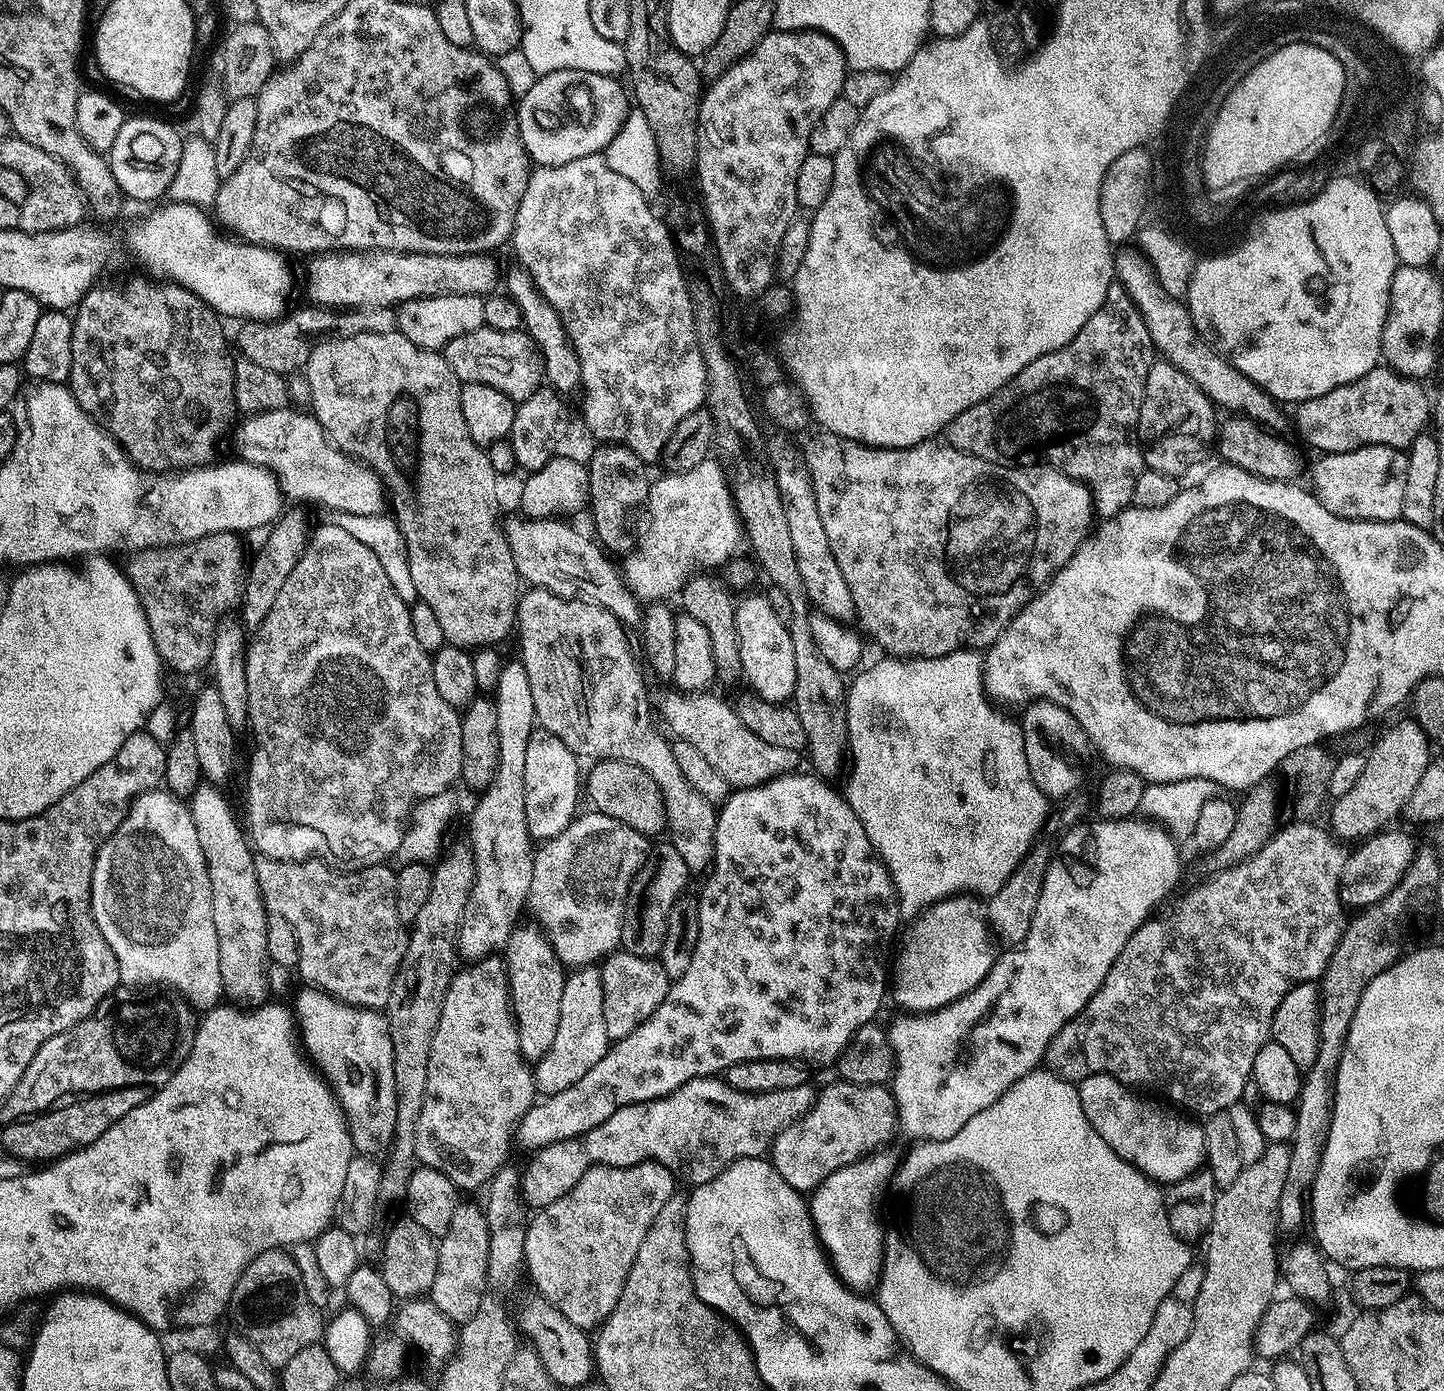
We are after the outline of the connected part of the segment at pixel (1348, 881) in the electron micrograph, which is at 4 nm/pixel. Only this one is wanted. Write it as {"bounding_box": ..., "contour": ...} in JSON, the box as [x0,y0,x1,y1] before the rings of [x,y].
{"bounding_box":[1340,830,1418,910],"contour":[[[1385,830],[1359,841],[1353,852],[1349,851],[1344,857],[1342,874],[1340,875],[1340,900],[1349,909],[1363,910],[1378,903],[1390,890],[1398,886],[1400,879],[1407,875],[1412,866],[1418,846],[1404,832]]]}

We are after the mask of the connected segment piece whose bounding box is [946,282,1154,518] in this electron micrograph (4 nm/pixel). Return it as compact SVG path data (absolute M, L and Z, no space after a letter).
M1114 282L1110 286L1110 290L1106 290L1106 298L1102 302L1102 306L1098 310L1094 310L1094 314L1090 314L1090 322L1086 322L1086 326L1082 326L1082 330L1078 330L1078 334L1074 334L1074 338L1070 338L1070 342L1066 342L1066 346L1062 346L1062 350L1054 350L1050 354L1042 354L1042 358L1034 358L1034 362L1030 362L1030 366L1018 370L1018 374L1014 374L1014 378L1010 378L1010 382L1006 382L1006 386L994 390L994 394L990 394L990 398L978 402L978 406L970 406L970 410L962 410L962 414L958 414L958 418L954 418L954 422L948 424L946 442L966 454L977 456L991 464L1019 462L1024 466L1031 465L1033 463L1033 448L1044 459L1041 461L1047 467L1056 468L1062 474L1069 476L1071 480L1080 480L1088 485L1089 490L1092 492L1093 507L1097 517L1116 516L1122 509L1132 504L1134 482L1138 482L1138 474L1146 471L1144 450L1140 446L1140 437L1136 431L1136 424L1140 421L1140 407L1146 390L1146 378L1150 374L1152 363L1154 363L1154 349L1150 338L1150 330L1147 329L1143 315L1139 312L1135 302L1131 300L1131 296L1127 293L1124 285Z

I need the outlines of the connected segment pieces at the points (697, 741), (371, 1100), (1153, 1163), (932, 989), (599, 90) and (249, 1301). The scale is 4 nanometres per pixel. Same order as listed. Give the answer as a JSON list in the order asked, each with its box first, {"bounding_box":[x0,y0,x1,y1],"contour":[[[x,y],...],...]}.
[{"bounding_box":[660,690,797,789],"contour":[[[708,690],[673,691],[666,693],[660,700],[660,712],[668,723],[667,731],[677,741],[685,740],[697,748],[733,789],[757,788],[767,780],[783,776],[797,767],[797,752],[762,742],[758,734],[746,730],[729,701],[727,704],[726,701],[711,696],[711,691]]]},{"bounding_box":[294,987,398,1158],"contour":[[[301,987],[294,1010],[302,1044],[340,1099],[353,1149],[361,1156],[380,1158],[396,1137],[398,1102],[394,1094],[394,1046],[390,1042],[388,1017],[375,1008],[355,1008],[326,992]]]},{"bounding_box":[1076,1074,1205,1184],"contour":[[[1090,1074],[1079,1080],[1076,1089],[1090,1126],[1102,1134],[1110,1150],[1157,1184],[1177,1184],[1205,1163],[1204,1130],[1195,1119],[1177,1114],[1155,1099],[1145,1098],[1110,1074]]]},{"bounding_box":[890,894,998,1014],"contour":[[[957,894],[940,900],[925,908],[919,916],[911,921],[912,929],[905,931],[904,949],[896,960],[896,972],[894,968],[894,983],[890,988],[890,996],[896,999],[896,1004],[908,1014],[923,1014],[937,1012],[939,1008],[946,1007],[950,1002],[965,996],[974,986],[978,986],[986,978],[986,974],[992,969],[998,952],[992,949],[988,941],[990,936],[990,923],[986,915],[985,905],[975,895]]]},{"bounding_box":[514,70,630,166],"contour":[[[556,70],[533,81],[520,100],[520,109],[517,107],[514,112],[516,131],[533,165],[562,166],[574,162],[574,158],[603,153],[628,117],[630,100],[625,85],[623,88],[615,76],[586,70]]]},{"bounding_box":[230,1247,326,1370],"contour":[[[279,1247],[269,1252],[258,1254],[250,1266],[238,1278],[232,1291],[230,1316],[236,1319],[235,1327],[239,1333],[254,1344],[262,1358],[275,1370],[282,1370],[298,1350],[306,1350],[306,1346],[321,1343],[326,1327],[326,1316],[321,1309],[310,1302],[306,1294],[306,1286],[302,1286],[302,1274],[298,1274],[298,1266],[294,1266],[291,1255]]]}]

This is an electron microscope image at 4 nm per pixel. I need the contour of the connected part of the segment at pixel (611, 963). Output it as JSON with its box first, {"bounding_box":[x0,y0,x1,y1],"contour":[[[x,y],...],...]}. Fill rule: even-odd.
{"bounding_box":[602,950,669,1042],"contour":[[[617,950],[603,961],[602,974],[602,1010],[606,1014],[606,1034],[609,1041],[615,1042],[626,1038],[630,1030],[642,1026],[668,993],[669,979],[659,959],[630,954]],[[605,963],[605,964],[604,964]]]}

